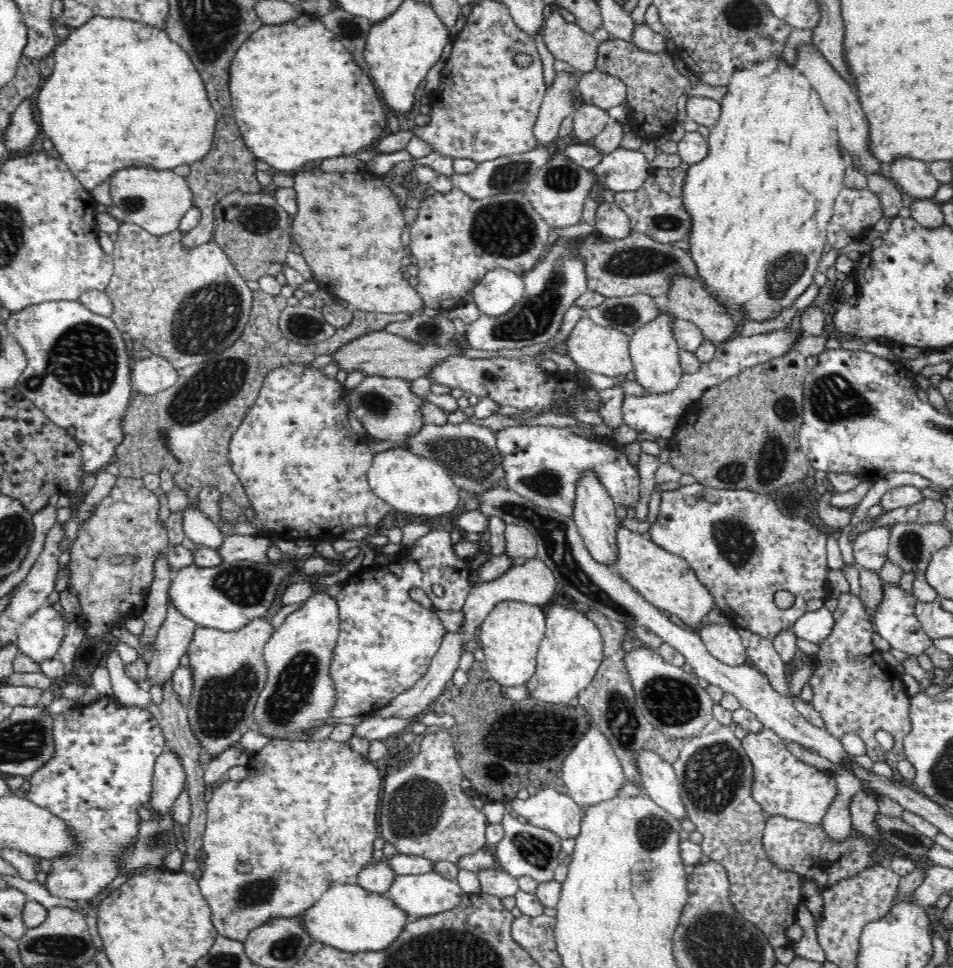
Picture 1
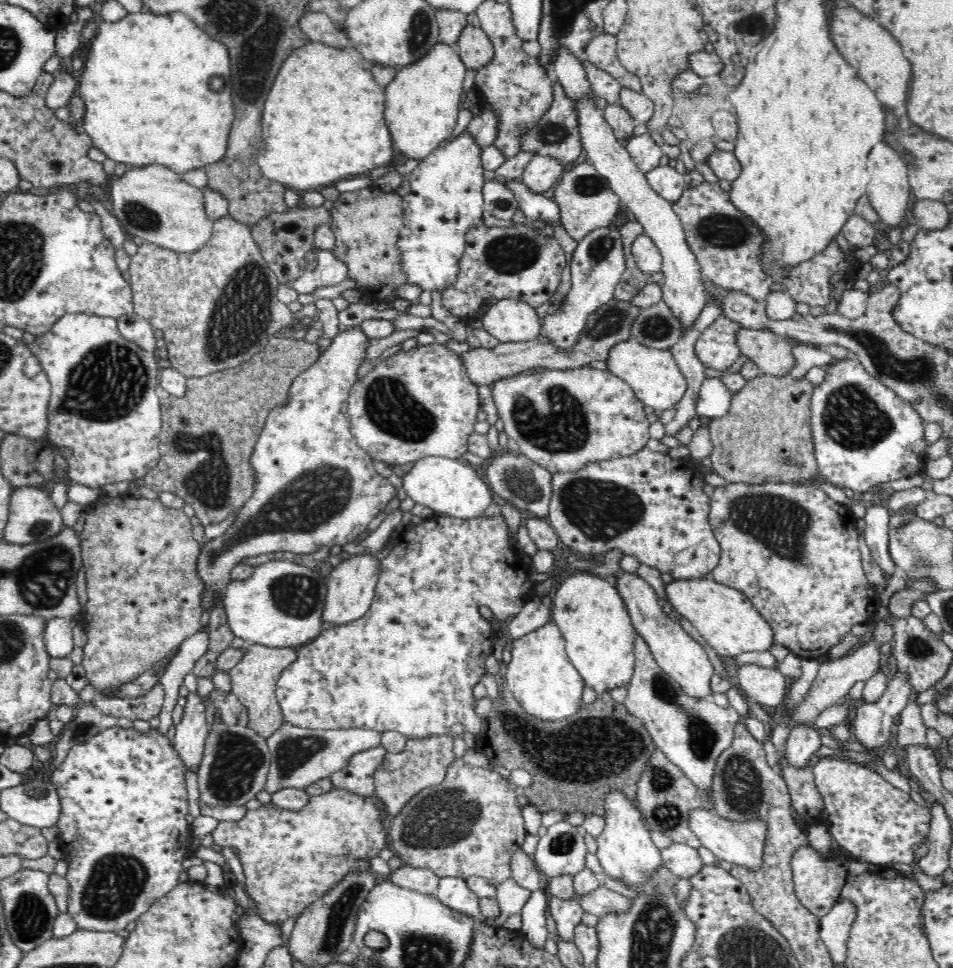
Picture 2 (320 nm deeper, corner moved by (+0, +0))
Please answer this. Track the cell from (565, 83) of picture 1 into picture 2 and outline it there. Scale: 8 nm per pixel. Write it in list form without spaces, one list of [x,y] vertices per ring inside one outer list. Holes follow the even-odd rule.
[[[536,155],[528,162],[521,178],[536,194],[550,195],[565,172],[558,158]]]

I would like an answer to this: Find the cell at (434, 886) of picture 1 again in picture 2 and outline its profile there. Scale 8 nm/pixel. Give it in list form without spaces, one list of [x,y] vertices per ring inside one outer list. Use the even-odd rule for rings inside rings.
[[[438,877],[434,895],[440,904],[446,905],[464,916],[472,917],[478,922],[483,920],[479,897],[468,888],[468,883],[464,879]]]

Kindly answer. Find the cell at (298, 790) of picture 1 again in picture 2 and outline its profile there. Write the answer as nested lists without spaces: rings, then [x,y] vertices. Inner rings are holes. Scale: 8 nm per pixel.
[[[339,787],[324,794],[312,796],[310,806],[299,809],[278,810],[260,808],[248,810],[240,820],[220,820],[215,830],[211,832],[213,843],[218,846],[228,846],[238,852],[244,876],[246,876],[246,892],[256,902],[256,912],[268,922],[286,920],[300,915],[312,902],[322,898],[328,890],[334,888],[344,877],[356,872],[370,872],[370,861],[387,847],[387,827],[384,822],[383,809],[378,810],[374,798],[360,795],[356,791]]]

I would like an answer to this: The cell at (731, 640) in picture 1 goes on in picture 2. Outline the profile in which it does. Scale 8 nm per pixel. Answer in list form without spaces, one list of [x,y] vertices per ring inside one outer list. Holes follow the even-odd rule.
[[[742,663],[737,666],[737,677],[738,688],[762,706],[780,708],[784,704],[789,680],[776,668]]]

